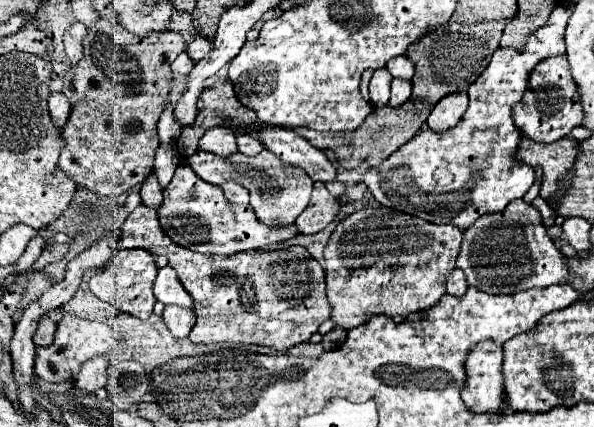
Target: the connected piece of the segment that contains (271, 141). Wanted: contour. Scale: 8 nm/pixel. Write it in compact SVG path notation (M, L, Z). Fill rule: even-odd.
M265 125L261 127L261 131L251 131L251 135L261 139L265 149L273 151L281 161L301 167L313 181L327 183L333 181L337 175L335 165L327 159L327 155L315 149L311 143L307 143L291 129Z

